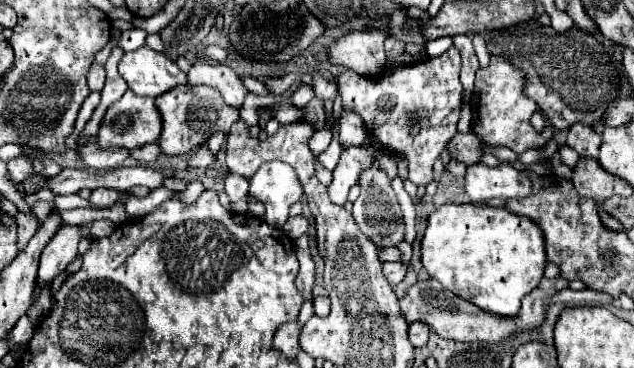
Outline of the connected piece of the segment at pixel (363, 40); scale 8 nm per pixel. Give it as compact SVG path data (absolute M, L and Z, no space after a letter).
M352 31L330 45L330 61L334 65L346 65L364 77L380 75L386 59L386 39L388 35L382 31Z

